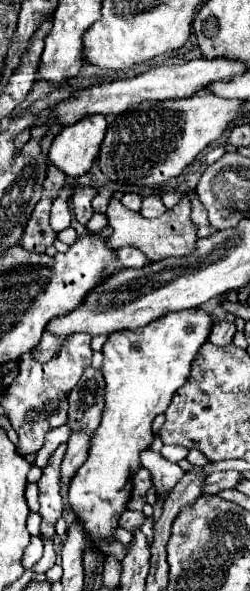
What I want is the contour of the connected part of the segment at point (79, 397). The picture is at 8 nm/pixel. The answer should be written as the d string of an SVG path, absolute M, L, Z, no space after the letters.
M87 367L87 373L79 379L79 385L69 393L69 411L67 411L67 425L73 433L79 431L95 431L99 427L103 415L103 395L105 395L105 381L101 371Z

